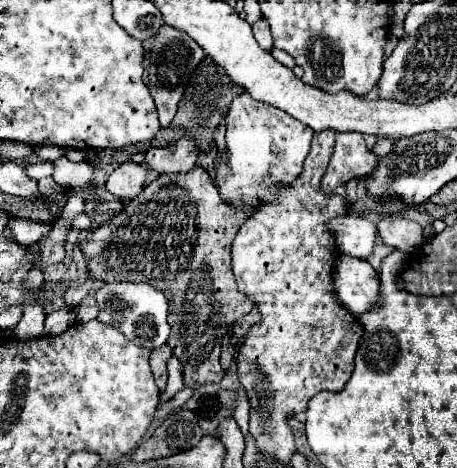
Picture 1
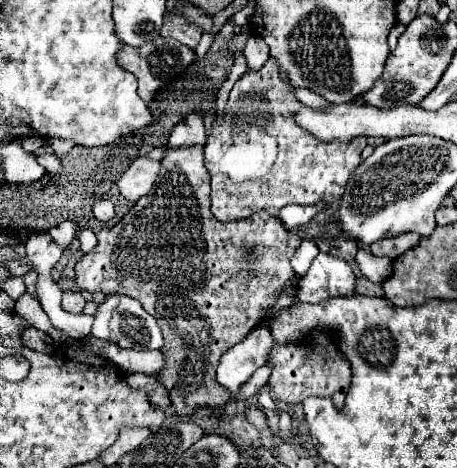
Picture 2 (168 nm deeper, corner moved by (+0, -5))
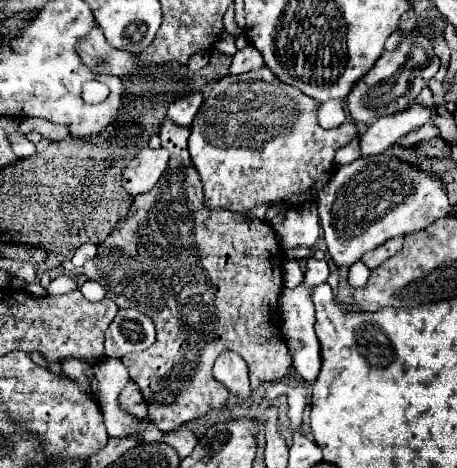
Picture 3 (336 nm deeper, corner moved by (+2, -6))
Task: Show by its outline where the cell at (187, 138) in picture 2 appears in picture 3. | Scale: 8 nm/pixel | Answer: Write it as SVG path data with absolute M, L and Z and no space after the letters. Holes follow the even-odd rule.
M192 91L192 93L176 99L168 107L168 117L180 127L190 127L200 103L202 103L202 91Z

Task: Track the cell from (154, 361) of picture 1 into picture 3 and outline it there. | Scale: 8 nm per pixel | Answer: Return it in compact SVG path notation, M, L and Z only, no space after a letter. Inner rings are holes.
M128 381L128 385L120 391L118 403L120 403L122 411L126 411L126 413L130 413L134 417L144 417L144 411L148 409L142 395L140 395L140 389L132 381Z

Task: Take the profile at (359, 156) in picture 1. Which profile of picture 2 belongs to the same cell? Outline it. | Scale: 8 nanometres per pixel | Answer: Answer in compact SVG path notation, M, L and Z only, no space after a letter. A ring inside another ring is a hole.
M268 58L266 64L256 72L246 72L232 88L228 108L222 120L214 120L212 132L204 146L204 166L210 174L212 184L212 214L220 222L234 222L248 218L258 210L270 212L270 216L280 214L284 206L300 204L308 206L320 200L334 202L344 194L344 188L360 166L360 148L366 144L364 138L354 142L318 142L310 132L302 130L294 118L296 96L290 86L286 86L278 76L278 60Z

